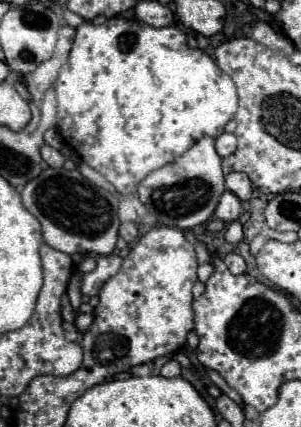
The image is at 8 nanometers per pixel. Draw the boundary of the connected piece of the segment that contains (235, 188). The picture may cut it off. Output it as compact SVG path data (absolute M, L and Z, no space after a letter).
M231 172L227 176L227 190L231 190L243 202L251 198L251 180L245 172Z

